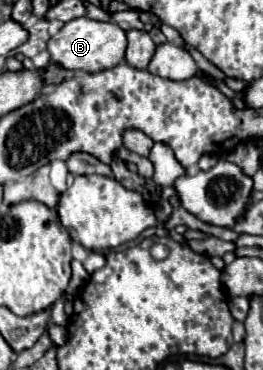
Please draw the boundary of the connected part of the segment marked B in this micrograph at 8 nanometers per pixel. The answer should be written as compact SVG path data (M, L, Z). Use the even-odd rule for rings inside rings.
M78 17L68 21L48 41L48 53L52 61L70 71L82 69L88 73L98 73L104 69L112 69L124 61L124 51L126 51L126 33L116 23L92 21L88 17Z

